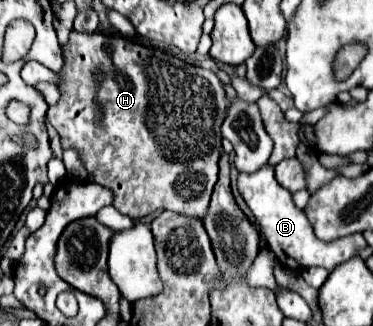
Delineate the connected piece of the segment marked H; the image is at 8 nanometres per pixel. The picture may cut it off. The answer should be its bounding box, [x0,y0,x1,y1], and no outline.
[49,32,227,220]

